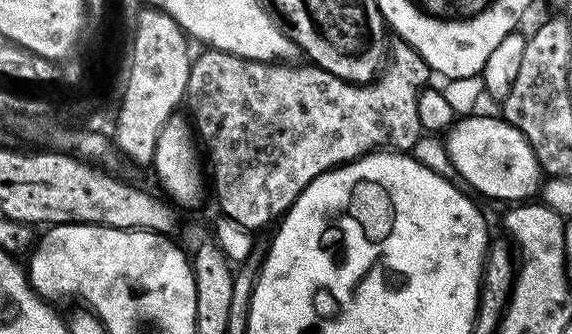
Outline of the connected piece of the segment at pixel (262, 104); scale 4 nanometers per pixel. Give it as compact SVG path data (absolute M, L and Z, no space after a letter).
M395 42L395 47L389 50L388 64L385 73L372 83L349 83L332 73L322 70L320 67L305 65L306 67L294 67L298 65L275 65L274 63L262 63L259 59L241 59L238 55L229 55L227 51L216 51L213 49L203 50L203 55L193 60L190 68L190 80L186 90L185 102L189 105L189 118L196 128L197 138L204 148L205 158L208 160L208 175L212 180L212 195L218 198L218 207L225 218L236 221L241 227L251 233L258 233L261 227L266 227L270 222L281 220L292 204L298 200L302 190L316 177L320 177L326 171L342 166L343 163L353 163L379 149L390 148L398 153L406 153L418 143L418 138L424 135L420 123L420 115L417 112L418 97L420 89L425 88L433 78L434 73L430 66L420 57L418 53L405 43Z

